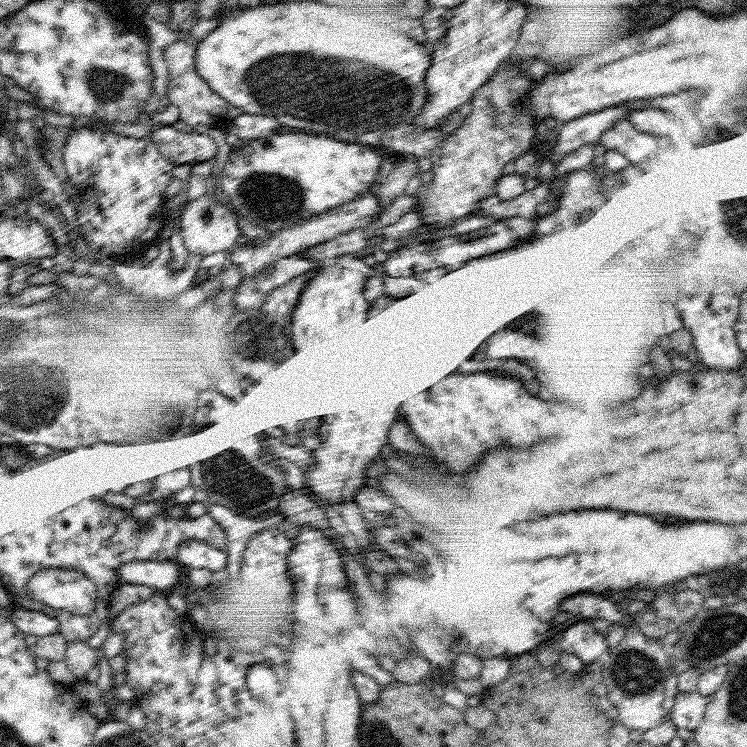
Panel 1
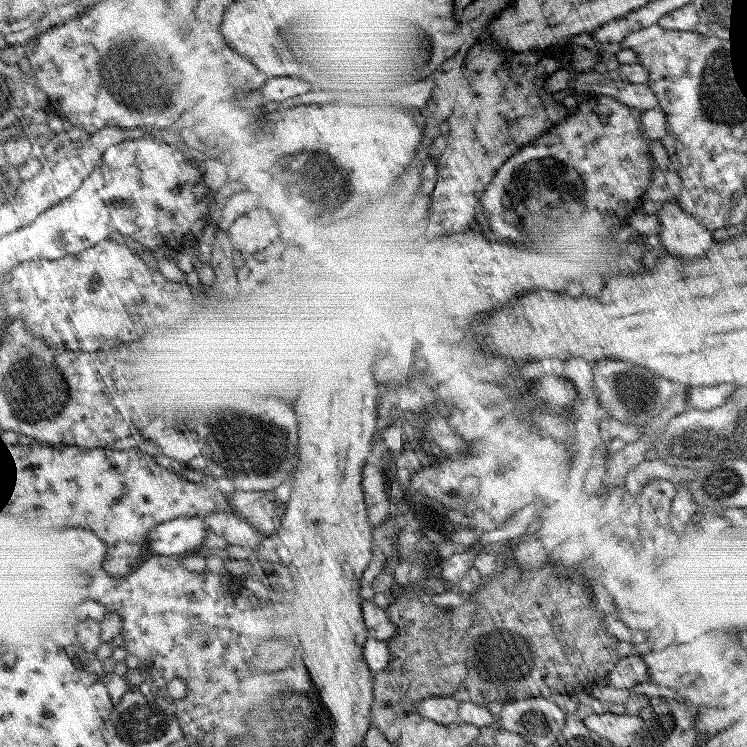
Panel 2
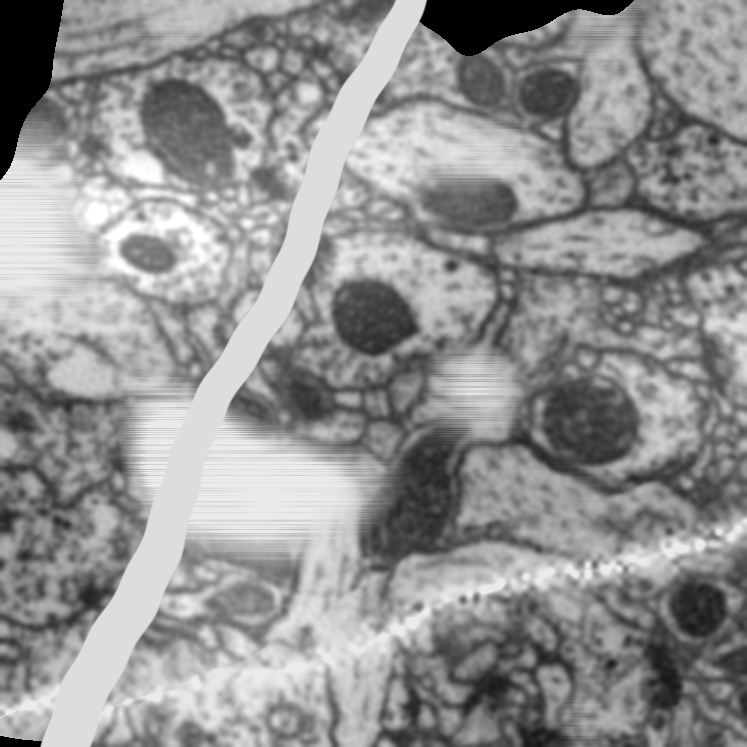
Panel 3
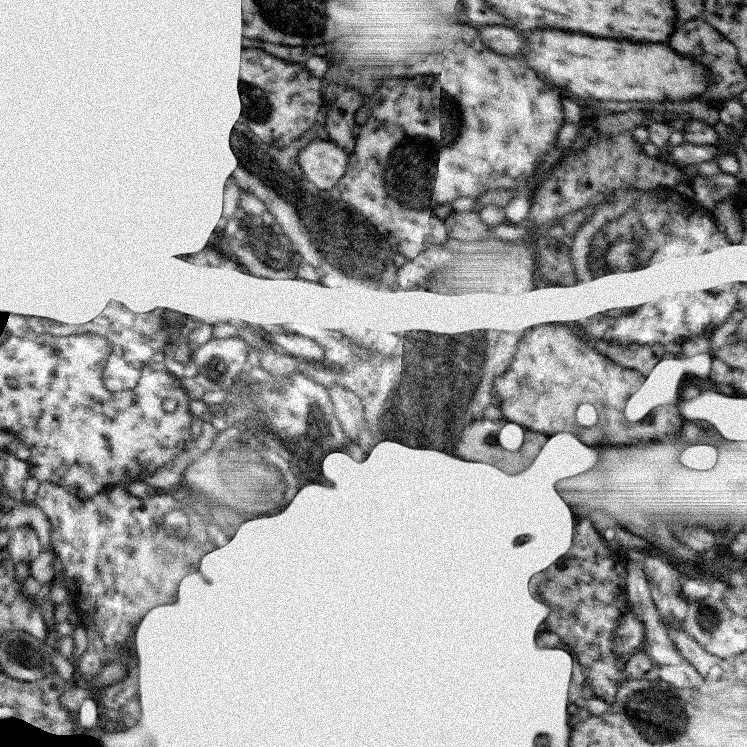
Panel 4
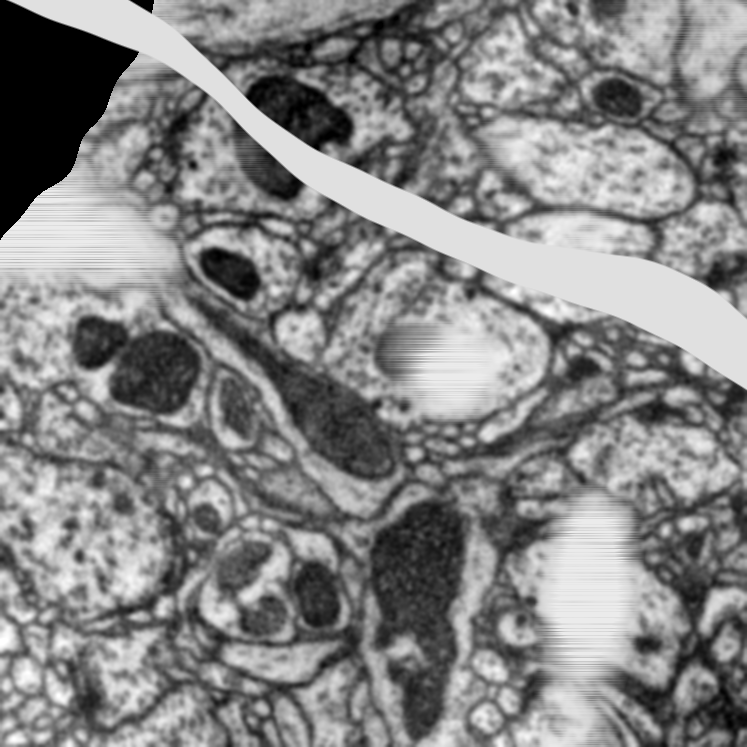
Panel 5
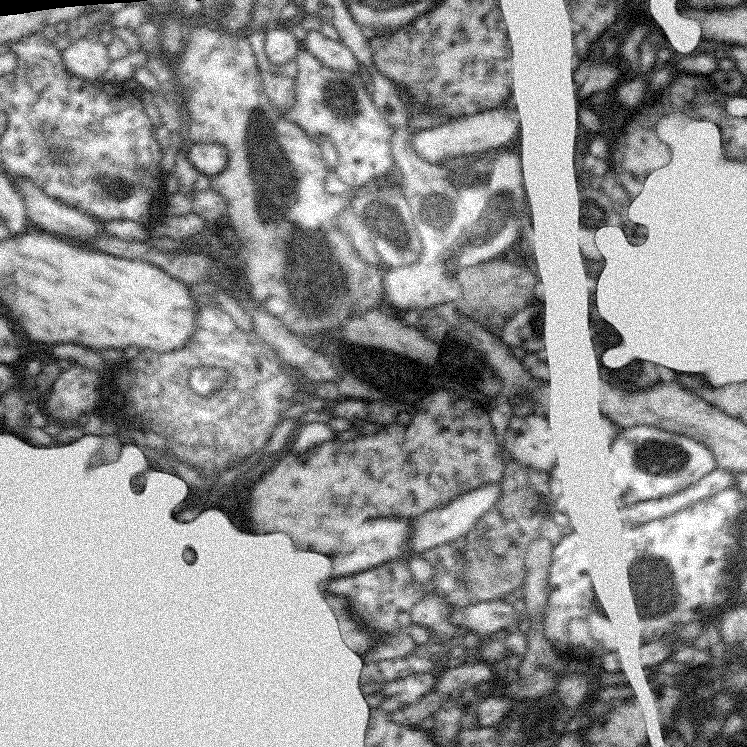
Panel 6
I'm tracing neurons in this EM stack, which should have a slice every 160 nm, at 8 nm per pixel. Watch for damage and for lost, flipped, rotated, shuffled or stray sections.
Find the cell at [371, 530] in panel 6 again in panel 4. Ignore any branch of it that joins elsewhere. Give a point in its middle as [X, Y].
[591, 68]

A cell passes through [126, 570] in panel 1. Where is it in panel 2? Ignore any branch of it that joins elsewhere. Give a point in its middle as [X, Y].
[179, 536]

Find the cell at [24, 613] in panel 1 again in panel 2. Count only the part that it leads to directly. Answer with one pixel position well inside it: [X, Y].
[266, 729]

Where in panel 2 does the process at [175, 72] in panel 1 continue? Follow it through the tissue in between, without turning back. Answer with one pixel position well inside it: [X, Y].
[220, 74]

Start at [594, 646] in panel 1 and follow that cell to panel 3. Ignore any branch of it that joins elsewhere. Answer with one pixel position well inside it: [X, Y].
[554, 680]

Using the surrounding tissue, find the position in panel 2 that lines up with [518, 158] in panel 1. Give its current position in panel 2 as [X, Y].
[540, 56]

